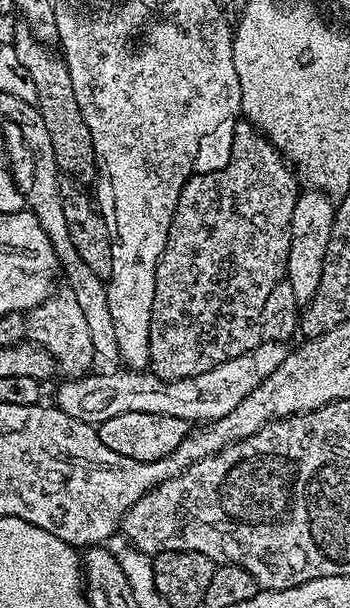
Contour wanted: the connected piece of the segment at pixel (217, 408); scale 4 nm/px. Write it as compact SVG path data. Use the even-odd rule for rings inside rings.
M261 341L249 353L241 353L241 357L233 357L205 373L197 373L193 377L184 379L162 379L152 375L150 370L133 371L130 369L118 369L119 371L103 371L100 375L88 373L79 376L78 379L64 378L63 384L55 391L54 406L61 409L69 417L77 417L77 421L85 421L92 425L98 425L109 421L109 417L118 417L120 413L161 413L161 417L181 417L188 425L202 425L211 423L214 419L225 417L225 413L233 413L281 361L285 361L289 347L287 343L269 343Z

